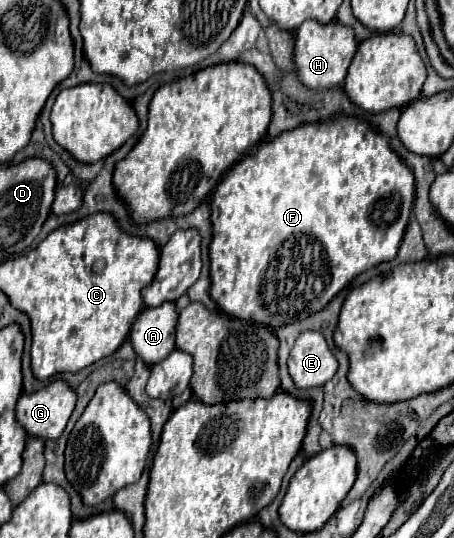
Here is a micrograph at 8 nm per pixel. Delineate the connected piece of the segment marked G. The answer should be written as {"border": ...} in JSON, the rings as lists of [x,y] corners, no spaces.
{"border":[[[52,381],[34,393],[22,393],[16,405],[18,423],[44,441],[58,439],[74,411],[76,393],[66,381]]]}

